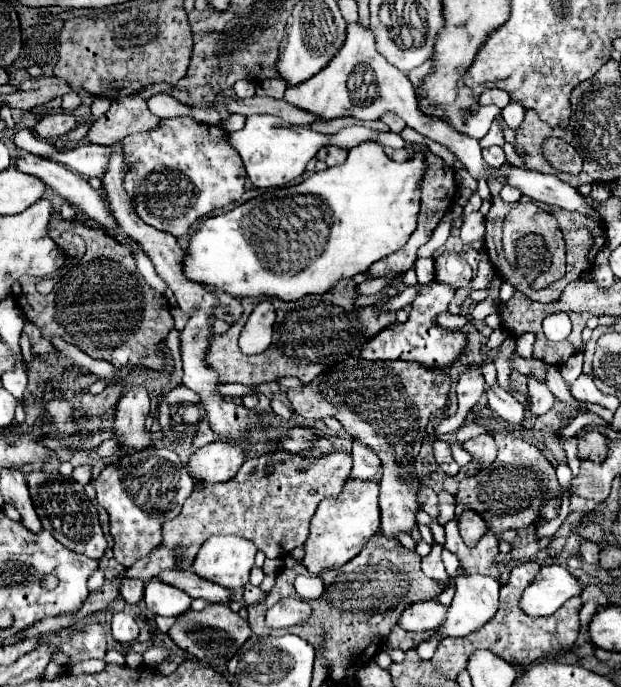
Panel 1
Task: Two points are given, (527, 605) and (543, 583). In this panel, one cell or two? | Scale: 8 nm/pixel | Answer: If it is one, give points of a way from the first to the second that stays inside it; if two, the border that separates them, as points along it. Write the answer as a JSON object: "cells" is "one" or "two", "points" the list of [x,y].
{"cells":"one","points":[[538,594]]}

